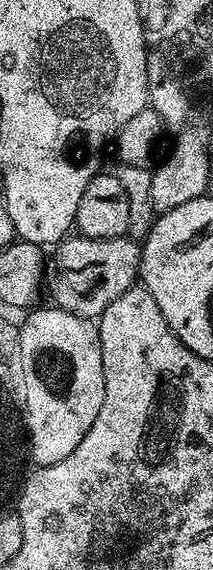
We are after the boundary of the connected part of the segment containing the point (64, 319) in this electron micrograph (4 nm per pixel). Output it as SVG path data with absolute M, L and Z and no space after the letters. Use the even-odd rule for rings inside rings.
M35 307L20 324L20 366L22 399L28 402L30 428L34 428L36 458L33 463L55 464L92 430L100 406L104 406L104 366L100 354L97 323L89 316L77 316L63 308Z

